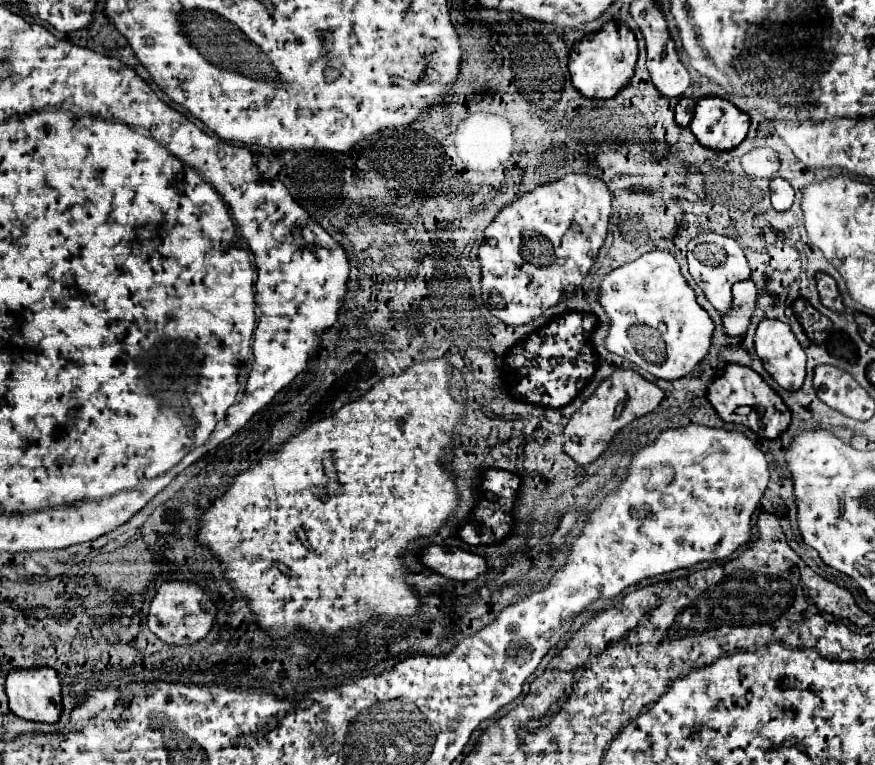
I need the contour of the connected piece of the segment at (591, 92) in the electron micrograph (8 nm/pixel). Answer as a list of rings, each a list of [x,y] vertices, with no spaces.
[[[606,24],[598,34],[576,42],[568,60],[568,70],[572,76],[572,84],[584,98],[608,100],[614,98],[620,90],[624,90],[628,82],[632,82],[636,60],[638,48],[634,34],[626,26]]]

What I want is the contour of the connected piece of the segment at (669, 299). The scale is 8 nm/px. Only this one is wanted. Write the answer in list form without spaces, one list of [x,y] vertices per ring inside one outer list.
[[[660,250],[642,254],[638,260],[612,270],[600,282],[600,292],[600,304],[612,324],[606,338],[610,352],[662,380],[690,374],[708,356],[714,322],[696,302],[696,294],[680,274],[672,254]]]

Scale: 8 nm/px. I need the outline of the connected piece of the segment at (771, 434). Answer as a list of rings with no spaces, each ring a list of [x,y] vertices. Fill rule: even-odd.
[[[726,366],[726,370],[722,372],[720,378],[716,378],[712,382],[712,386],[708,388],[708,400],[712,402],[714,410],[718,412],[718,416],[724,420],[724,422],[732,422],[732,424],[738,424],[738,422],[758,422],[758,428],[760,428],[760,434],[764,438],[778,438],[782,432],[788,430],[790,422],[792,422],[792,412],[788,410],[788,406],[782,402],[782,398],[762,380],[762,376],[758,376],[752,368],[744,368],[744,366]],[[742,404],[748,404],[748,406],[754,406],[756,412],[750,414],[750,416],[738,416],[736,414],[736,408],[742,406]]]

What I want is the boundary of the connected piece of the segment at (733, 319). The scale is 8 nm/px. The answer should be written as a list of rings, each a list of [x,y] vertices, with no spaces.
[[[744,280],[744,282],[734,284],[732,310],[730,310],[730,314],[722,316],[724,330],[728,336],[740,336],[748,330],[750,318],[756,308],[756,298],[758,298],[758,290],[752,280]]]

